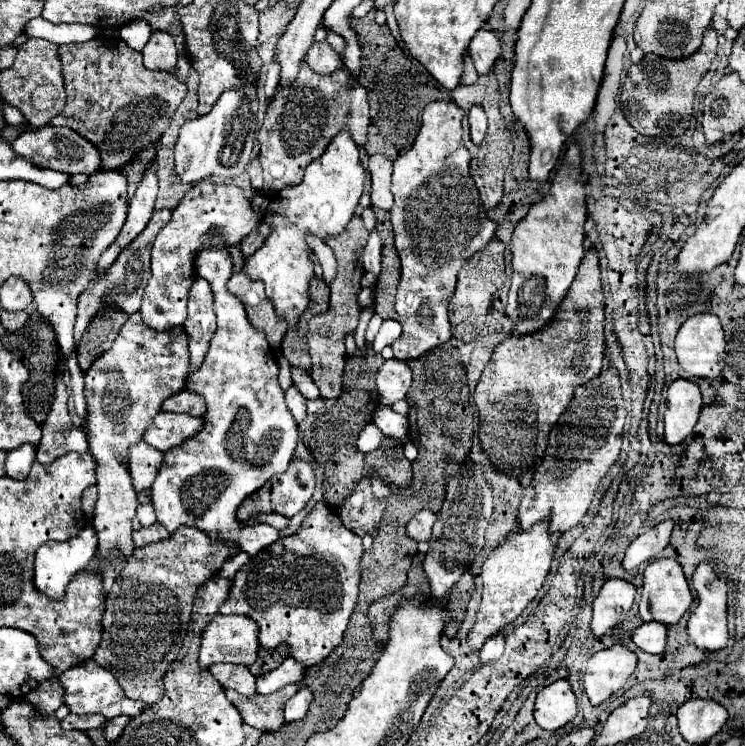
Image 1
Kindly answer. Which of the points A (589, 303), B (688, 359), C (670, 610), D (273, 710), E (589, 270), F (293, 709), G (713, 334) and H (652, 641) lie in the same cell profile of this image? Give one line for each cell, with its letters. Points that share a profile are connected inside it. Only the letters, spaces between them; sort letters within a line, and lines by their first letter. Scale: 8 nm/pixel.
A E
B G
C
D
F
H

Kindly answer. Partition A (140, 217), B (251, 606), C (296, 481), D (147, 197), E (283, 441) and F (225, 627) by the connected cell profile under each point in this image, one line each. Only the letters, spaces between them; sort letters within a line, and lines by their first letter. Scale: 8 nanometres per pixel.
A D
B
C
E
F

